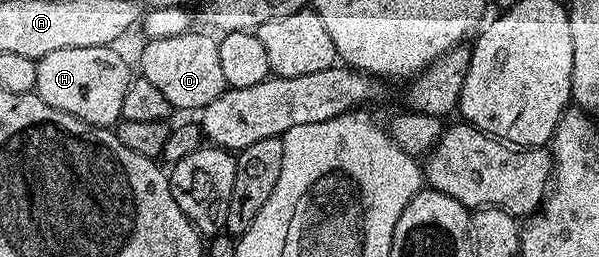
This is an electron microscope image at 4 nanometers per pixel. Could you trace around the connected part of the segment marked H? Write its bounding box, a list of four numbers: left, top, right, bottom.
[36,46,131,127]

